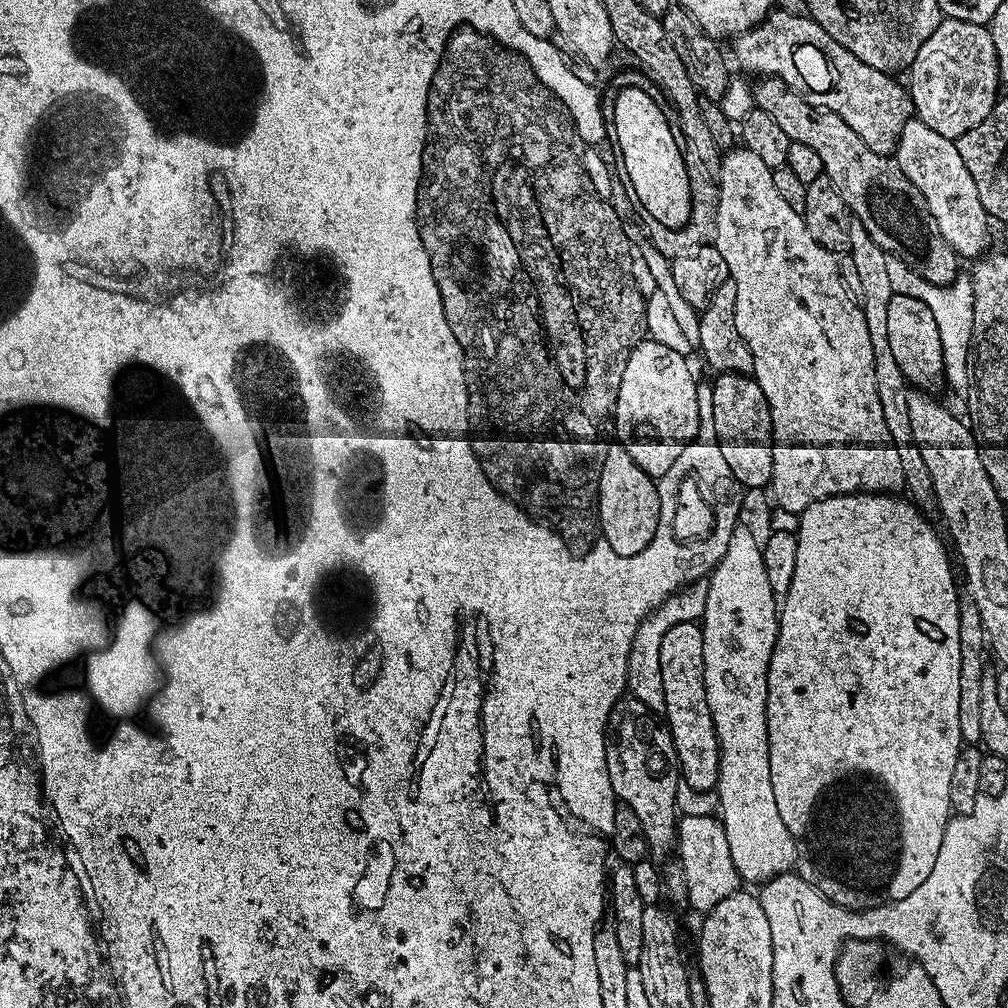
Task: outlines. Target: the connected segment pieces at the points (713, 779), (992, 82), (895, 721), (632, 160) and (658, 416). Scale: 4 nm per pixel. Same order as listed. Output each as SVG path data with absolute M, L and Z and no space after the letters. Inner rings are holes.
M678 622L678 626L670 626L662 638L662 690L664 691L664 710L668 731L672 734L673 748L679 764L679 775L683 783L694 786L694 790L711 792L718 782L720 769L720 743L714 730L714 718L710 714L710 706L706 702L706 686L704 685L704 655L702 654L703 627L699 623Z
M947 18L941 19L938 30L922 42L922 50L918 50L918 58L914 58L910 75L915 118L952 141L978 126L978 122L990 114L1002 87L991 31L983 24Z
M855 492L845 496L822 498L809 506L805 512L799 513L800 528L795 529L796 541L798 542L798 562L794 566L794 582L790 582L790 590L788 595L783 597L782 607L778 612L780 629L776 635L776 645L772 651L770 666L768 667L768 693L766 694L770 782L774 786L774 802L778 805L778 814L782 817L782 823L785 824L786 830L790 830L792 836L800 838L800 828L804 828L804 819L808 817L808 804L812 804L812 796L816 796L816 788L820 788L820 784L826 783L827 780L832 780L832 776L840 776L840 772L848 772L848 768L868 768L872 772L880 772L880 776L884 776L884 780L888 780L888 784L892 784L892 788L896 788L896 796L900 796L900 812L904 812L904 860L900 864L900 872L897 874L896 880L892 880L892 901L910 898L910 894L914 894L914 890L918 890L918 886L922 886L922 882L926 882L926 877L934 870L935 860L940 857L938 846L942 846L942 834L948 831L948 821L952 812L949 795L950 782L953 777L954 764L962 747L960 731L958 730L958 678L962 670L962 658L958 646L958 618L960 617L962 596L961 593L956 593L956 580L958 584L958 578L957 575L955 578L952 574L952 564L948 561L947 554L940 552L943 550L944 544L940 541L939 534L928 525L931 523L926 519L924 513L912 503L911 499L903 498L904 500L899 500L900 498L899 495L882 492Z
M636 71L636 72L622 72L616 75L610 82L610 87L606 90L603 89L601 95L601 108L603 110L603 118L604 118L604 130L605 137L607 139L616 138L616 142L618 145L618 151L625 156L626 158L626 170L631 172L632 174L632 182L628 186L631 194L636 195L636 200L641 204L642 207L648 211L646 214L648 220L653 220L654 222L662 223L662 225L670 228L681 228L684 224L685 220L688 219L689 208L691 206L691 202L694 199L694 193L692 193L692 189L694 189L694 184L687 180L687 168L686 168L686 158L682 153L680 153L680 137L678 135L678 126L675 124L674 114L671 113L671 109L669 103L666 102L665 96L661 94L658 90L657 86L651 79L647 77L645 73Z
M646 338L628 356L620 376L613 412L615 437L630 458L656 480L670 470L685 445L699 435L699 383L688 362L689 359L676 350Z

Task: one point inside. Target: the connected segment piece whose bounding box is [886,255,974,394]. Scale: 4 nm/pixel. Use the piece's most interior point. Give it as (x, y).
(952, 304)

